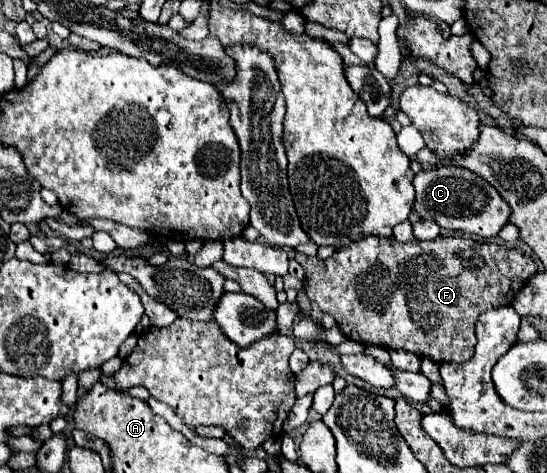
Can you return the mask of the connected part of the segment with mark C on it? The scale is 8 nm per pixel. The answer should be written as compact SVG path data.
M432 167L414 177L416 203L414 209L422 219L432 219L444 229L468 231L480 237L494 237L510 221L510 205L502 195L482 177L468 169L454 167Z

